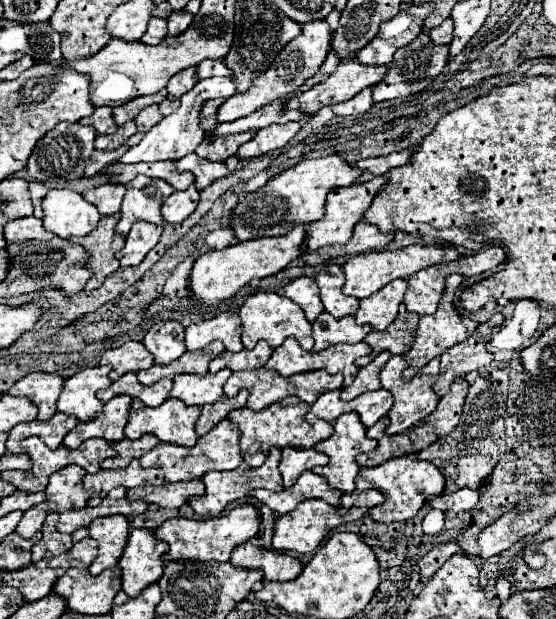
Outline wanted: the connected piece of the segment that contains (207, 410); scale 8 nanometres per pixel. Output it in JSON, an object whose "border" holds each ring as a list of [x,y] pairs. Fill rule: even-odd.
{"border":[[[241,390],[241,392],[239,392],[237,396],[233,396],[233,398],[223,396],[219,402],[213,402],[213,404],[209,404],[209,406],[201,406],[201,416],[199,416],[197,424],[195,424],[197,434],[199,434],[199,436],[207,434],[207,432],[209,432],[217,422],[221,422],[231,410],[243,408],[245,402],[247,402],[247,396],[249,396],[249,392],[247,392],[247,390]]]}

